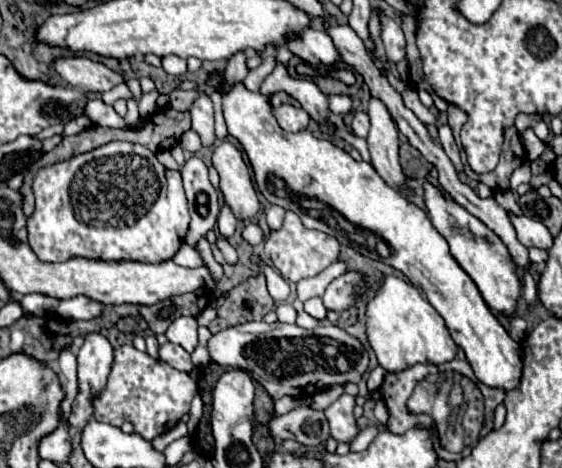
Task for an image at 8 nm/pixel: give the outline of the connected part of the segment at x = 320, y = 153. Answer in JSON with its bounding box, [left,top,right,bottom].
[222,83,524,391]

